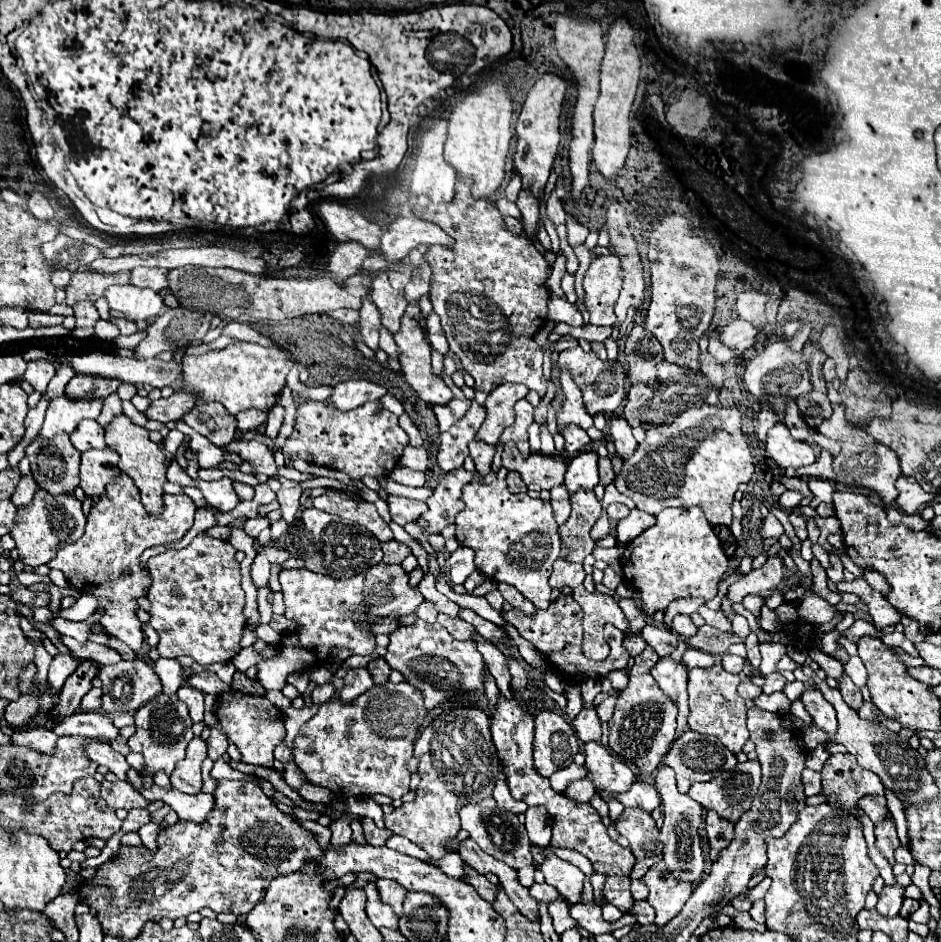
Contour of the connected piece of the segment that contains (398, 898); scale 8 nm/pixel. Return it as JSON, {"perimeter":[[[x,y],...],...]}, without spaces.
{"perimeter":[[[380,878],[376,886],[378,886],[384,902],[388,902],[398,916],[402,916],[402,902],[404,902],[408,890],[404,890],[404,886],[400,886],[398,882],[392,882],[392,880],[386,880],[386,878]]]}

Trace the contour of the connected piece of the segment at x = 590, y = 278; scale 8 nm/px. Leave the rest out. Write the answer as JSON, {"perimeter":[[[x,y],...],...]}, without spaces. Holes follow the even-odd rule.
{"perimeter":[[[616,254],[596,258],[586,276],[584,276],[584,290],[586,290],[586,306],[596,314],[604,314],[604,326],[614,326],[614,302],[618,298],[622,286],[620,278],[620,258]],[[596,298],[596,304],[592,302]]]}

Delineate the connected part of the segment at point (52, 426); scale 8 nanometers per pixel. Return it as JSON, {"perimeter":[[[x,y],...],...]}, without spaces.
{"perimeter":[[[66,396],[54,398],[46,410],[46,420],[42,424],[40,436],[54,438],[58,434],[72,434],[80,420],[98,418],[100,410],[100,400],[70,400]]]}

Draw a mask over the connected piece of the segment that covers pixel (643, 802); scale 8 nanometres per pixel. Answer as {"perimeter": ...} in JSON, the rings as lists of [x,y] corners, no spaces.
{"perimeter":[[[640,780],[636,782],[636,786],[632,786],[632,790],[626,790],[624,794],[620,794],[618,800],[628,808],[642,808],[646,812],[652,812],[654,808],[660,806],[656,788],[650,784],[644,784]]]}

